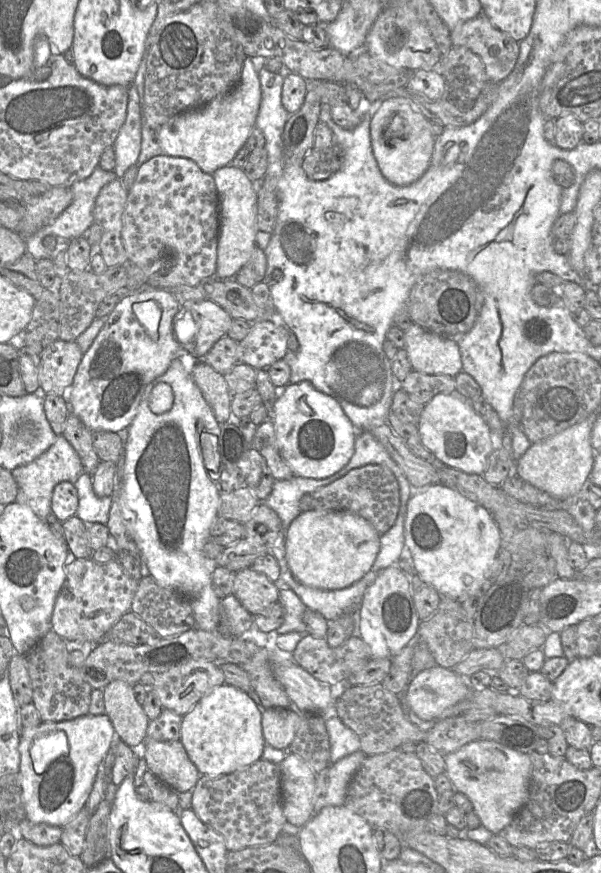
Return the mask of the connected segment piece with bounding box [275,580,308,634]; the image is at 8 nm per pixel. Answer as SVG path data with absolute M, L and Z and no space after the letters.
M277 580L275 584L279 588L278 602L284 609L284 621L277 629L278 633L299 632L308 634L307 627L303 621L303 614L307 607L298 595L284 582Z

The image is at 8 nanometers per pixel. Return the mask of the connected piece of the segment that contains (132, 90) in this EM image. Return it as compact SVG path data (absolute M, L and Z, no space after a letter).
M131 84L128 91L127 113L125 121L114 141L114 172L117 178L125 174L128 168L136 165L142 141L141 107L136 86Z

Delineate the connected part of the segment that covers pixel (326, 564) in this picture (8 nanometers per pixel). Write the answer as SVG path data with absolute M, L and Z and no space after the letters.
M345 511L301 512L286 530L286 559L302 584L324 590L351 586L368 573L380 550L380 534L364 518Z

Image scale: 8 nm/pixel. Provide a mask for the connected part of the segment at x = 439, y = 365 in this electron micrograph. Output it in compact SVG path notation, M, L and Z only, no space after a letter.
M413 324L404 331L405 350L412 369L424 374L456 377L462 371L460 349L455 339Z

